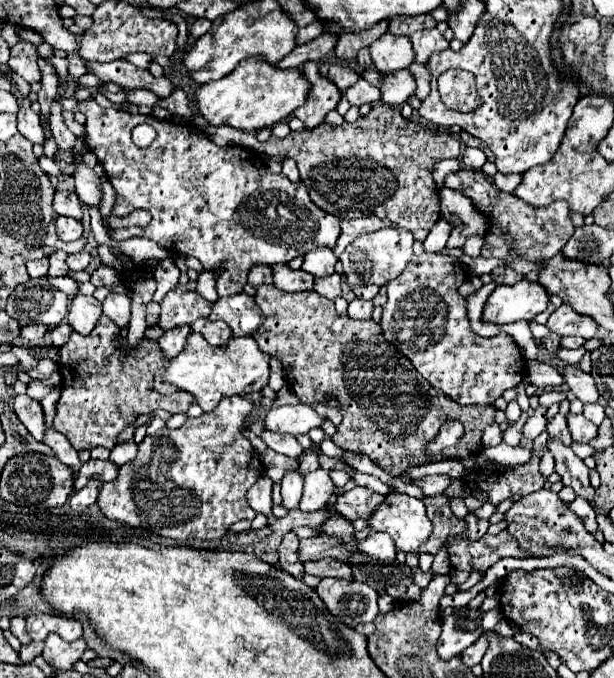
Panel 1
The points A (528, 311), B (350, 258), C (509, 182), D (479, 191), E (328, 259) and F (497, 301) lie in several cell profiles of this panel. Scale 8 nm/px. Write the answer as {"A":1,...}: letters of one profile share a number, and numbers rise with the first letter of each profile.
{"A":1,"B":2,"C":3,"D":4,"E":5,"F":1}

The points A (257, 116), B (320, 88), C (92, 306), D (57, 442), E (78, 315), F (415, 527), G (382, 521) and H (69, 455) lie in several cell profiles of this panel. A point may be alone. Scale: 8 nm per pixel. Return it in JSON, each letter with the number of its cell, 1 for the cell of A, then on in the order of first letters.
{"A":1,"B":2,"C":3,"D":4,"E":3,"F":5,"G":5,"H":4}

